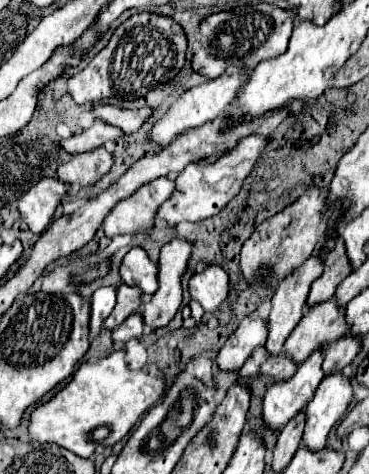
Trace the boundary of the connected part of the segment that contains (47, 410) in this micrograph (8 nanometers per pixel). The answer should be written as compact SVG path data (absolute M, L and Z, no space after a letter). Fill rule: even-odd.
M115 351L113 355L109 357L103 357L103 359L97 359L95 363L91 361L81 361L77 371L73 373L73 379L61 389L57 391L47 403L43 405L37 405L29 417L29 427L27 427L27 433L29 433L29 439L31 441L39 441L39 443L57 443L59 447L63 449L69 449L71 453L79 455L79 457L89 457L93 451L95 451L95 443L87 439L87 435L91 431L95 431L97 427L105 425L111 429L107 441L103 441L105 445L115 445L119 439L123 439L129 429L139 421L139 417L155 403L159 401L159 397L163 395L165 391L165 385L163 385L163 379L161 377L155 377L153 373L149 373L147 369L141 369L141 371L129 371L127 365L125 365L125 359L123 359L123 351Z

